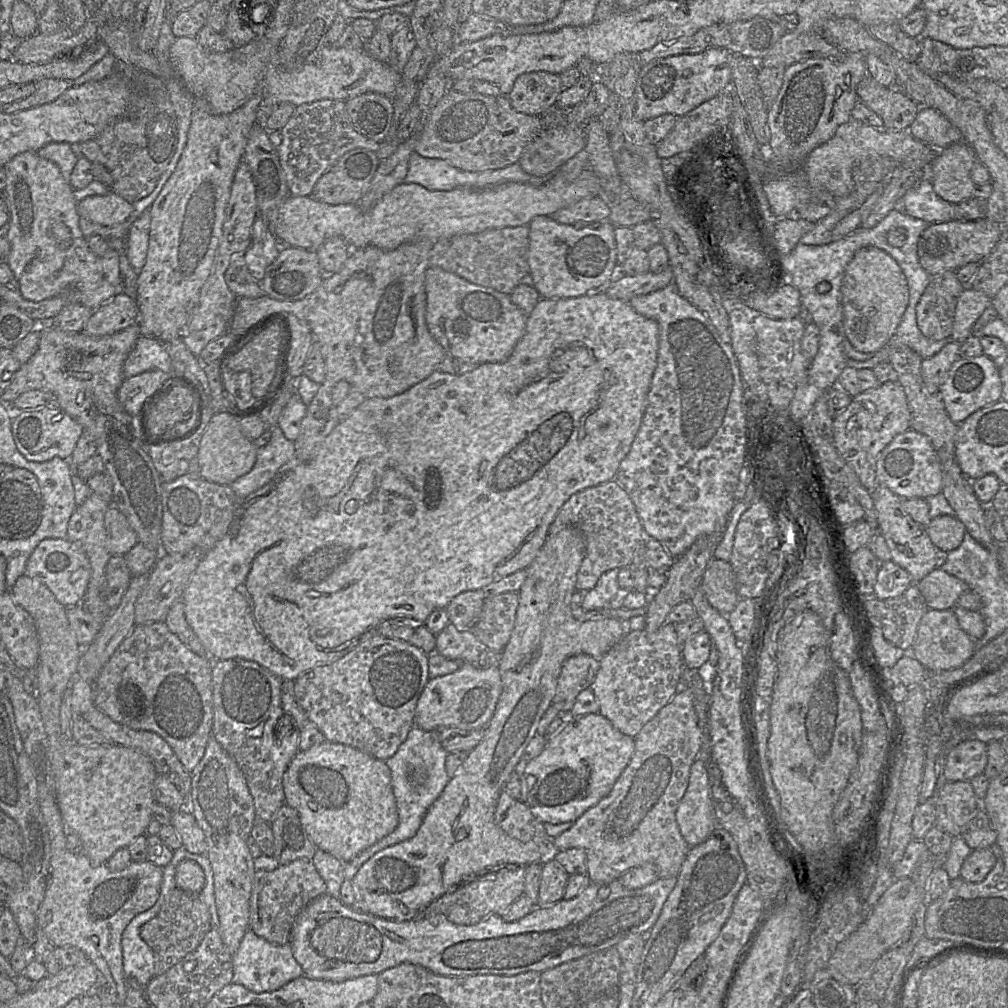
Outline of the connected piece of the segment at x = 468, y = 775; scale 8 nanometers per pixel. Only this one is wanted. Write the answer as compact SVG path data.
M567 526L555 534L549 534L541 550L525 568L526 579L519 593L519 604L514 628L509 642L500 654L499 672L502 692L494 714L484 728L479 744L468 753L467 759L455 776L430 806L414 837L390 846L370 858L352 879L355 896L354 909L394 921L409 921L418 917L434 901L462 882L502 866L527 866L542 858L540 847L534 842L520 842L509 836L495 822L495 810L501 792L522 754L534 737L538 724L552 705L558 678L564 661L577 654L588 654L600 659L624 636L621 622L602 618L595 621L579 621L572 614L571 597L577 591L576 577L586 554L584 534Z

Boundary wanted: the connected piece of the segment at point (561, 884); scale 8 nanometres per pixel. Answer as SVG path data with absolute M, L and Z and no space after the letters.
M555 859L545 862L536 907L547 907L563 899L568 877L569 874Z

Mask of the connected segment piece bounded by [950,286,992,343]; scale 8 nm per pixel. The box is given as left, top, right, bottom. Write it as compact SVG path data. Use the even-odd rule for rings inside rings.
M971 286L965 287L957 301L950 336L951 340L957 343L963 343L973 334L973 325L992 302L985 293Z

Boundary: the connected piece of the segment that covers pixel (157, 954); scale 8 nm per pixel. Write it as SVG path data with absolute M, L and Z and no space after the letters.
M175 888L167 897L158 915L144 924L141 938L152 949L156 975L160 976L194 951L211 929L211 915L199 894L191 894Z

